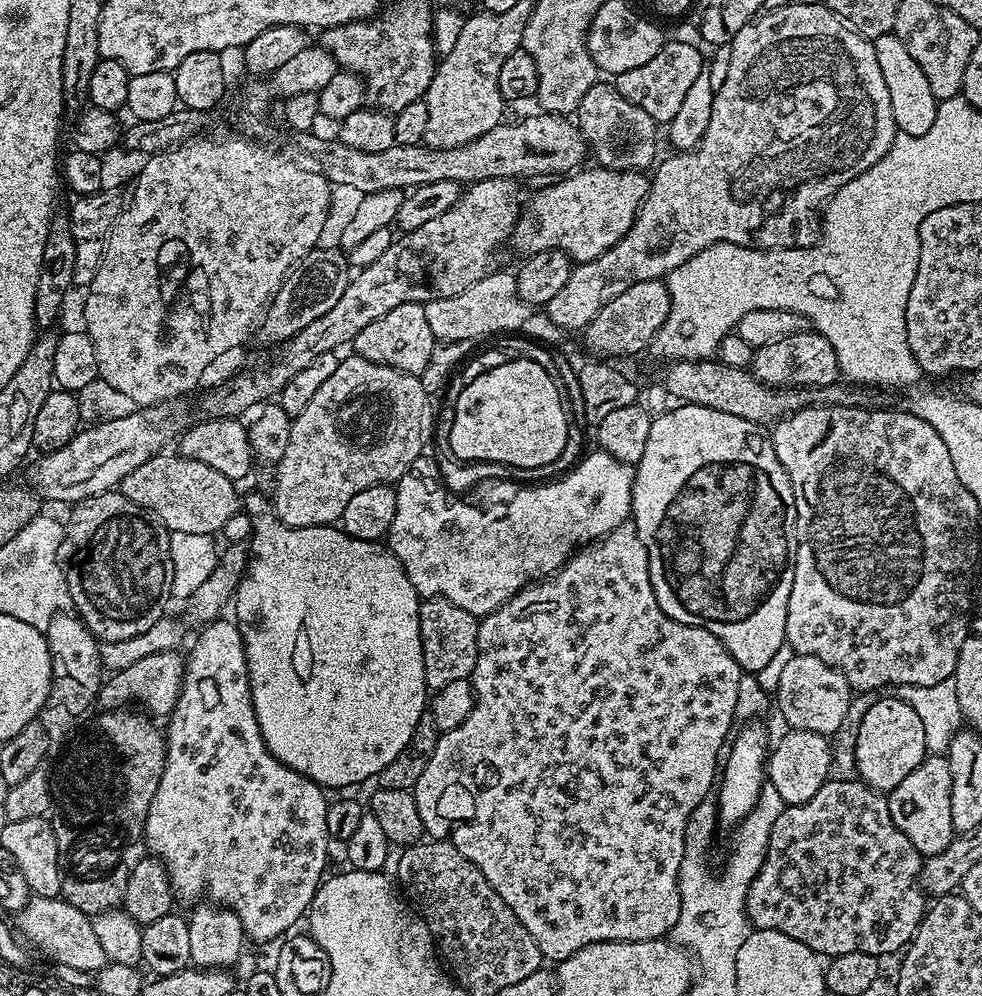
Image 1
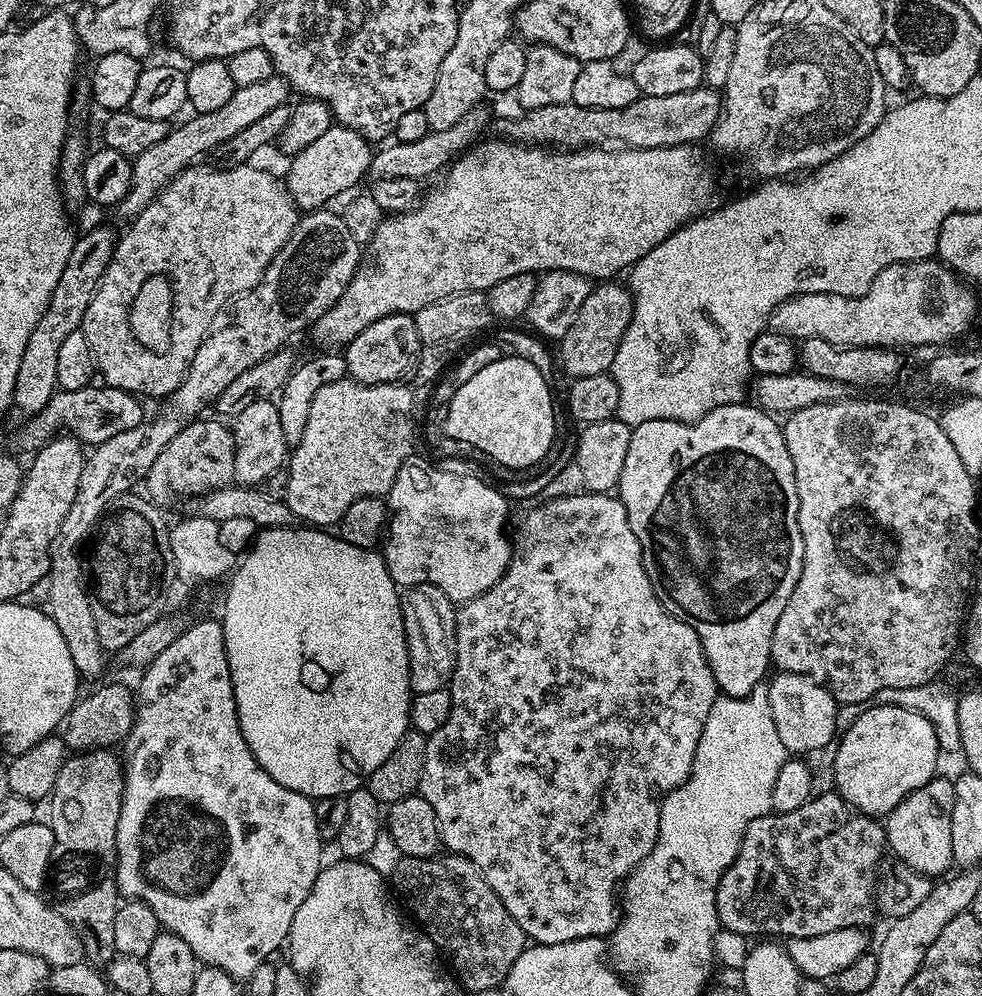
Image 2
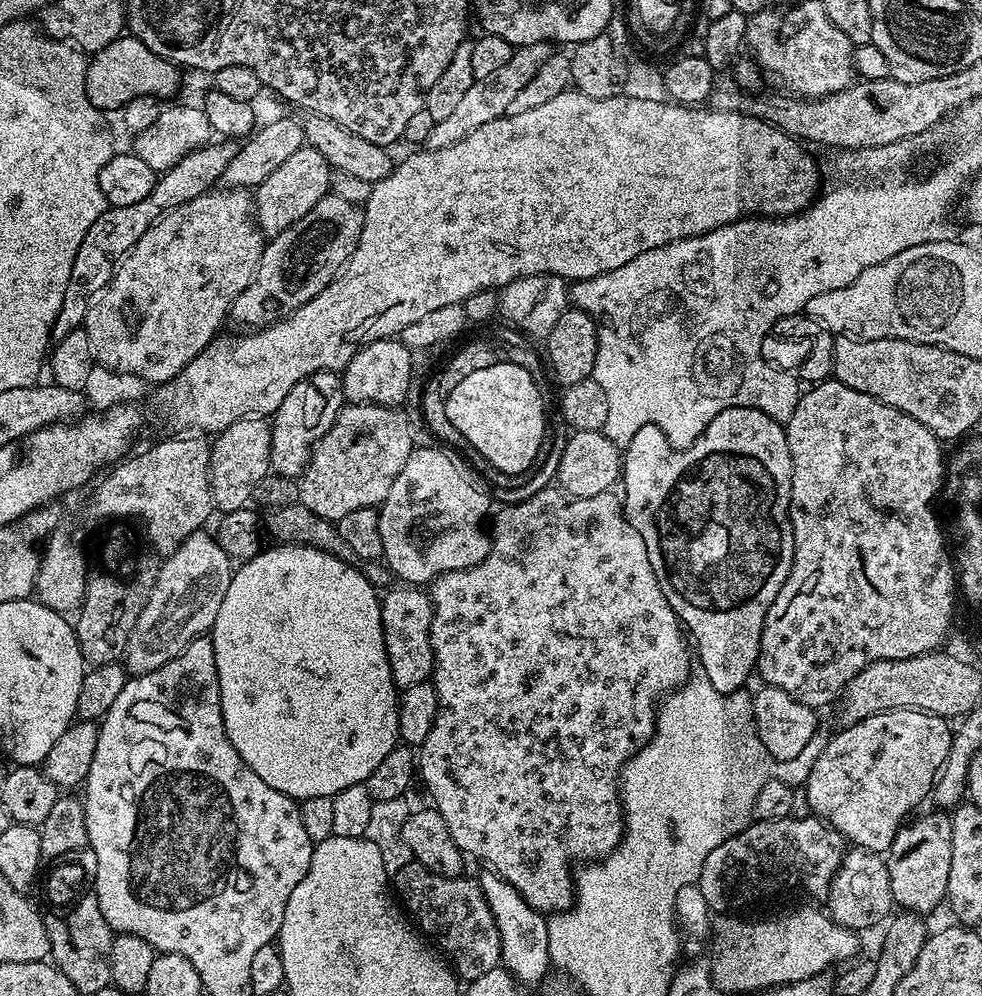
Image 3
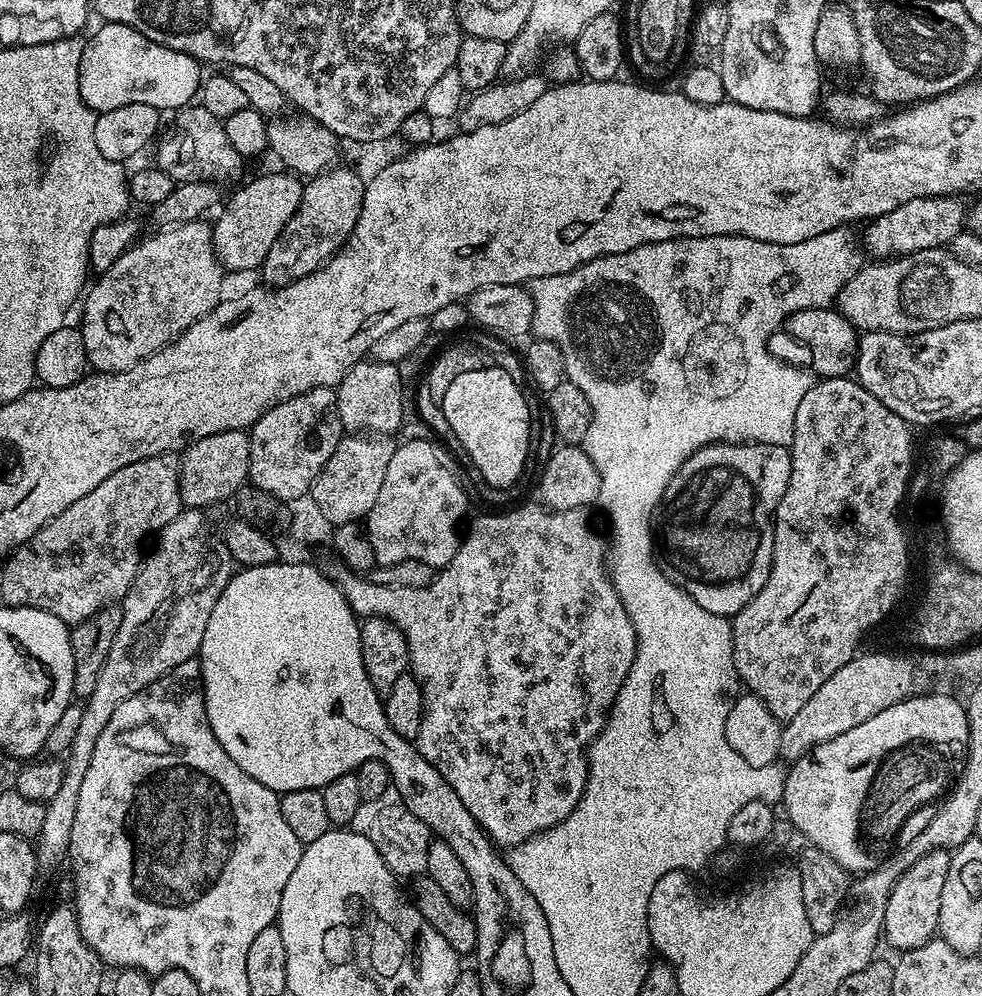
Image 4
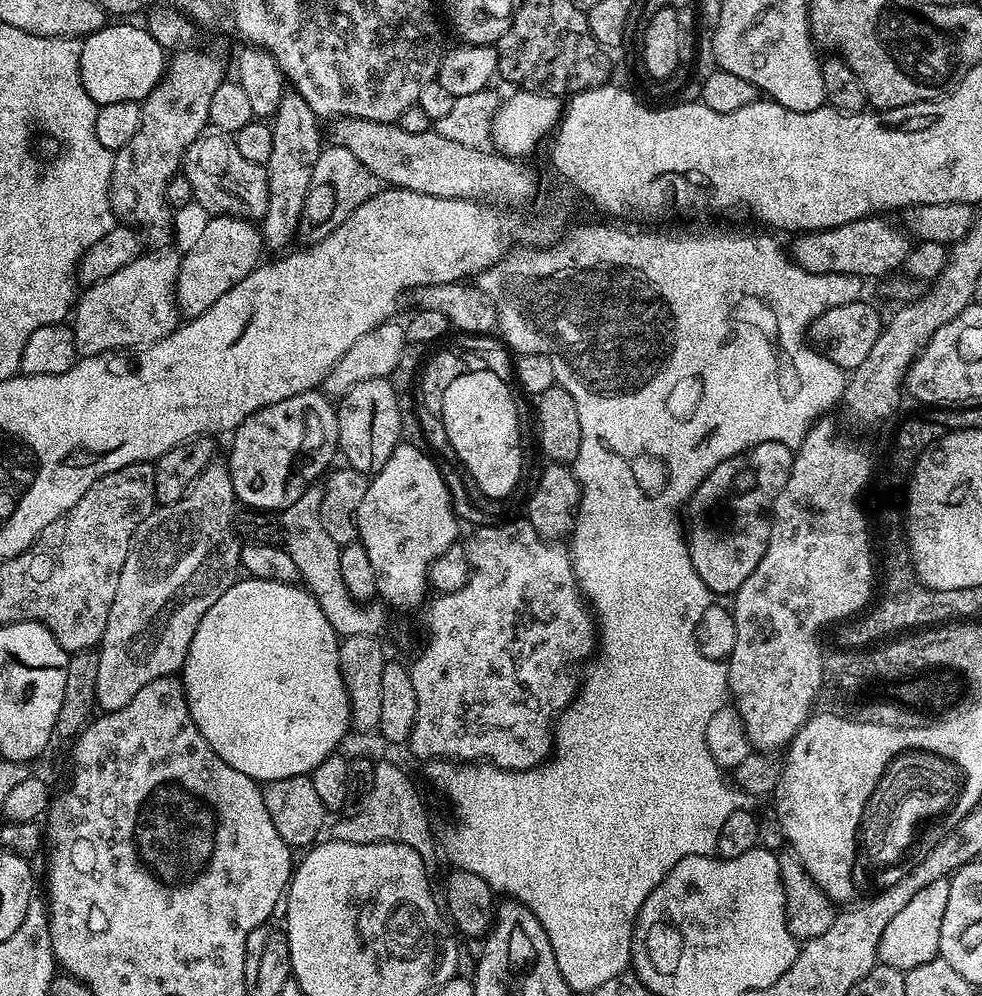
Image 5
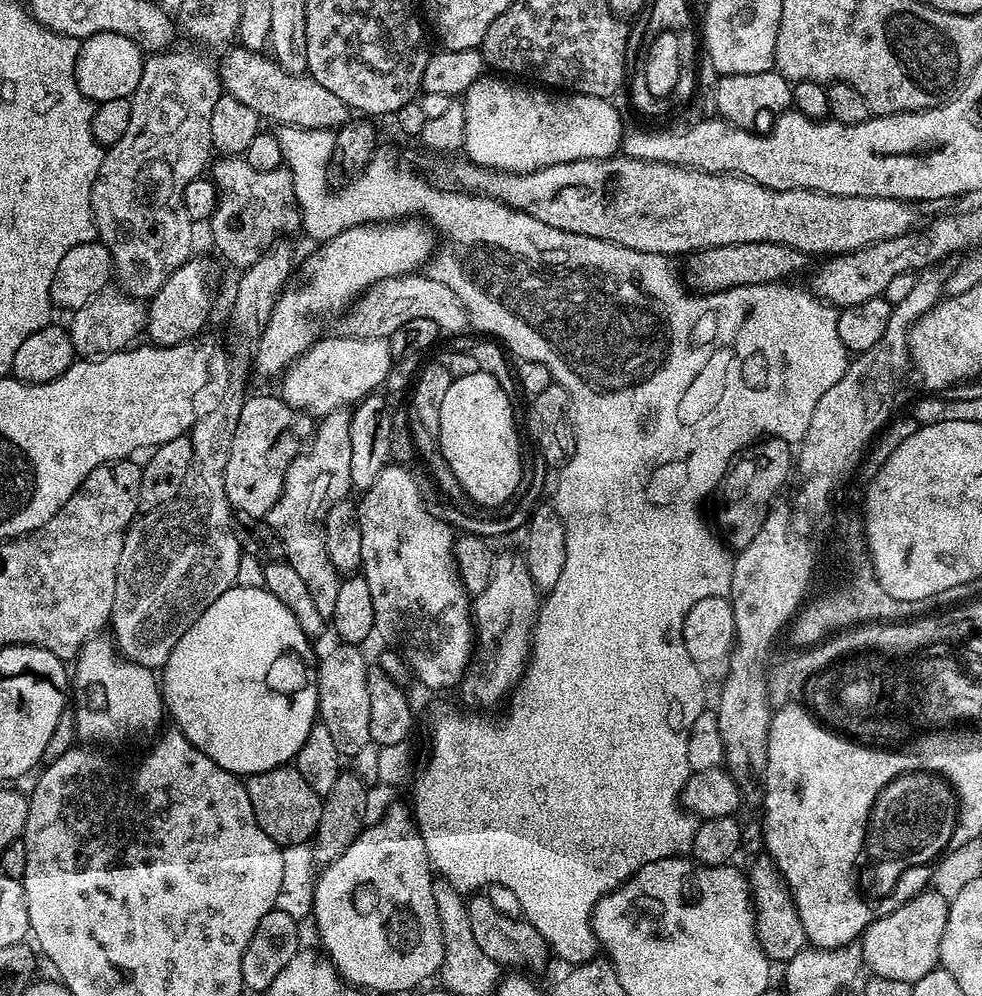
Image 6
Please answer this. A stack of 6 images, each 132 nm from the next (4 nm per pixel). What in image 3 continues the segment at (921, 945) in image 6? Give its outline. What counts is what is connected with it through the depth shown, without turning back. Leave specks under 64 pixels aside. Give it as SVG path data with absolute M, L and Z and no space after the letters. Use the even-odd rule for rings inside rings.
M944 810L931 811L901 826L886 856L893 901L901 909L917 914L934 911L945 903L948 895L952 817Z

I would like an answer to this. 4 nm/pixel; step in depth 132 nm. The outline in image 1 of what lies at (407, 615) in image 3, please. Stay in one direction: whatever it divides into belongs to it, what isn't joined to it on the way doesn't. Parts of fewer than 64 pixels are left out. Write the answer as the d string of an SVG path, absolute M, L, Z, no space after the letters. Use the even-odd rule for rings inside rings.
M429 596L420 602L420 633L422 634L422 658L426 662L426 682L429 689L446 686L446 682L458 682L471 677L476 661L478 620L462 606L454 606L441 596Z

